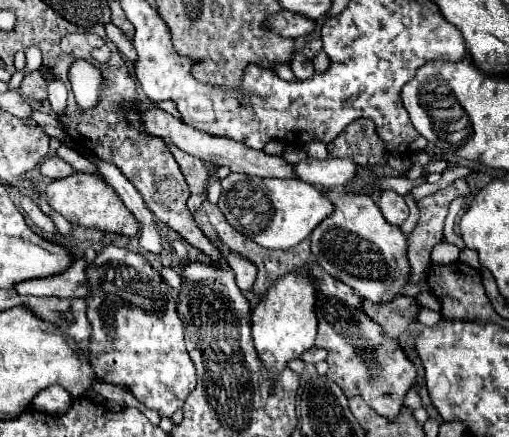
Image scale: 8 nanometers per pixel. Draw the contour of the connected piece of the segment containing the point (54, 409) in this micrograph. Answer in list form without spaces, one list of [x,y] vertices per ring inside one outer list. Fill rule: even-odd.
[[[51,385],[35,397],[33,407],[37,411],[43,411],[49,415],[63,415],[63,411],[67,411],[71,407],[71,395],[63,387]]]

